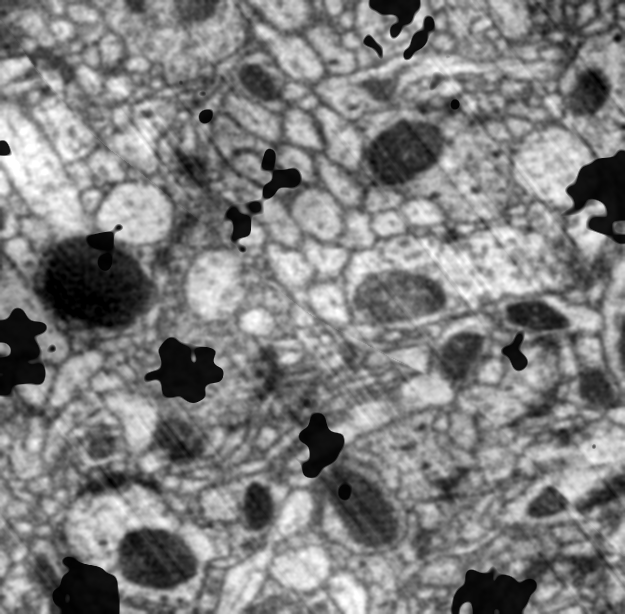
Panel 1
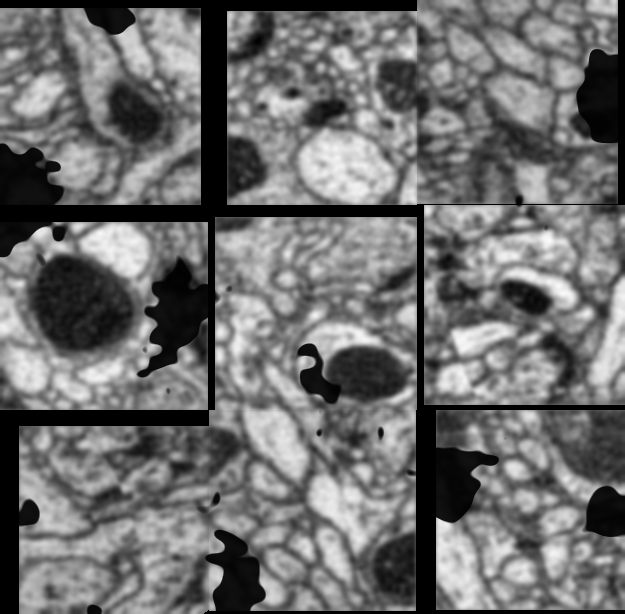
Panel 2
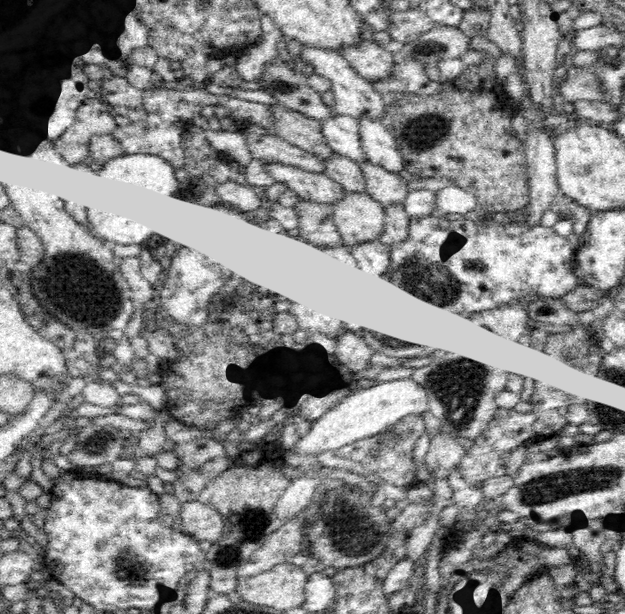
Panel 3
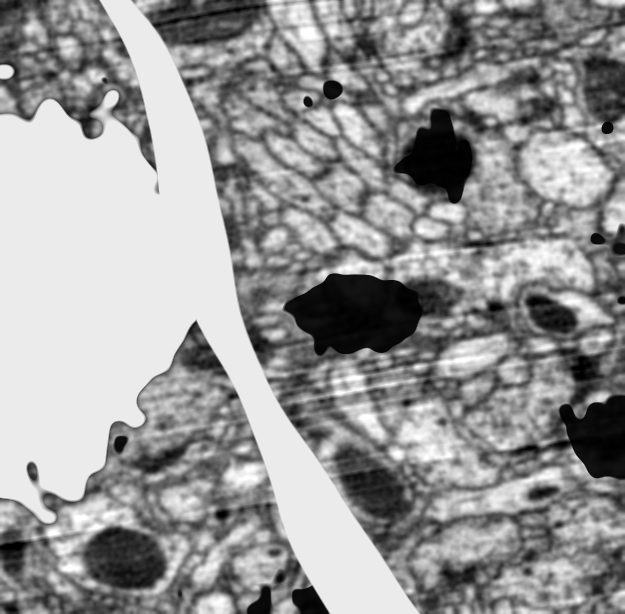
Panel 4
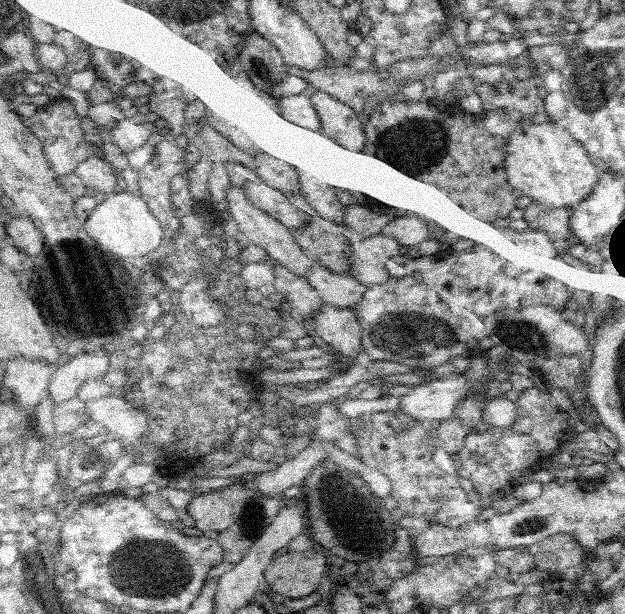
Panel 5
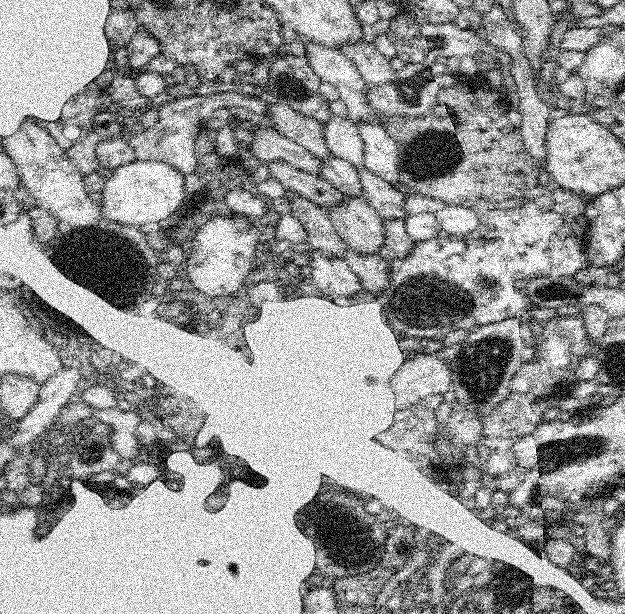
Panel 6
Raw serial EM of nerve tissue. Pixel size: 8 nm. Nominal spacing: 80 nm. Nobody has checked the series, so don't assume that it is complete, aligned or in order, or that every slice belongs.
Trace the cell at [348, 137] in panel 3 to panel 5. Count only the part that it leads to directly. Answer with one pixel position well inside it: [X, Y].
[296, 109]

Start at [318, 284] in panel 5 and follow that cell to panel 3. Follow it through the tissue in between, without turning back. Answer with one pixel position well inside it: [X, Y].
[372, 258]

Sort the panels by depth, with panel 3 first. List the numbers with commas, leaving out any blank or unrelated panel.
3, 6, 1, 5, 4, 2

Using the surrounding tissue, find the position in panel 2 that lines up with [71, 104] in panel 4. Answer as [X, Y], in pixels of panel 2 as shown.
[522, 521]

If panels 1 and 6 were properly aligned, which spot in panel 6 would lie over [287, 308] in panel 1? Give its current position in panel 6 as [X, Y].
[294, 283]

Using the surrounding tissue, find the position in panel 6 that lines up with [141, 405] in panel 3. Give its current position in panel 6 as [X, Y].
[142, 413]

